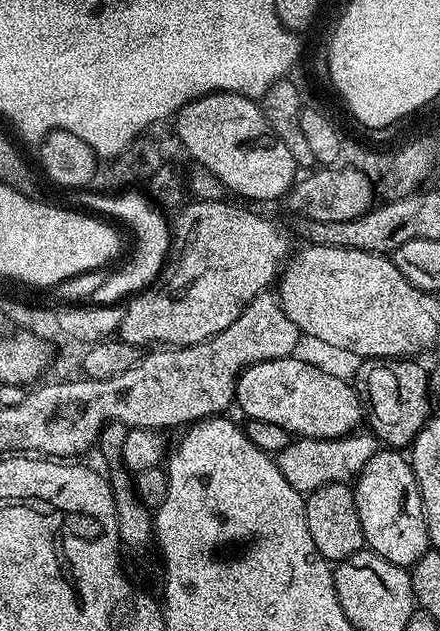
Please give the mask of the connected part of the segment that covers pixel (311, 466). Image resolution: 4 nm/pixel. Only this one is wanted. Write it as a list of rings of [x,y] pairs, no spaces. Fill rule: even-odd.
[[[357,430],[347,436],[339,436],[337,440],[319,440],[318,438],[296,438],[289,442],[275,457],[278,470],[282,470],[282,478],[294,486],[302,494],[313,492],[327,484],[342,484],[359,476],[366,462],[378,450],[378,440],[367,431]]]

